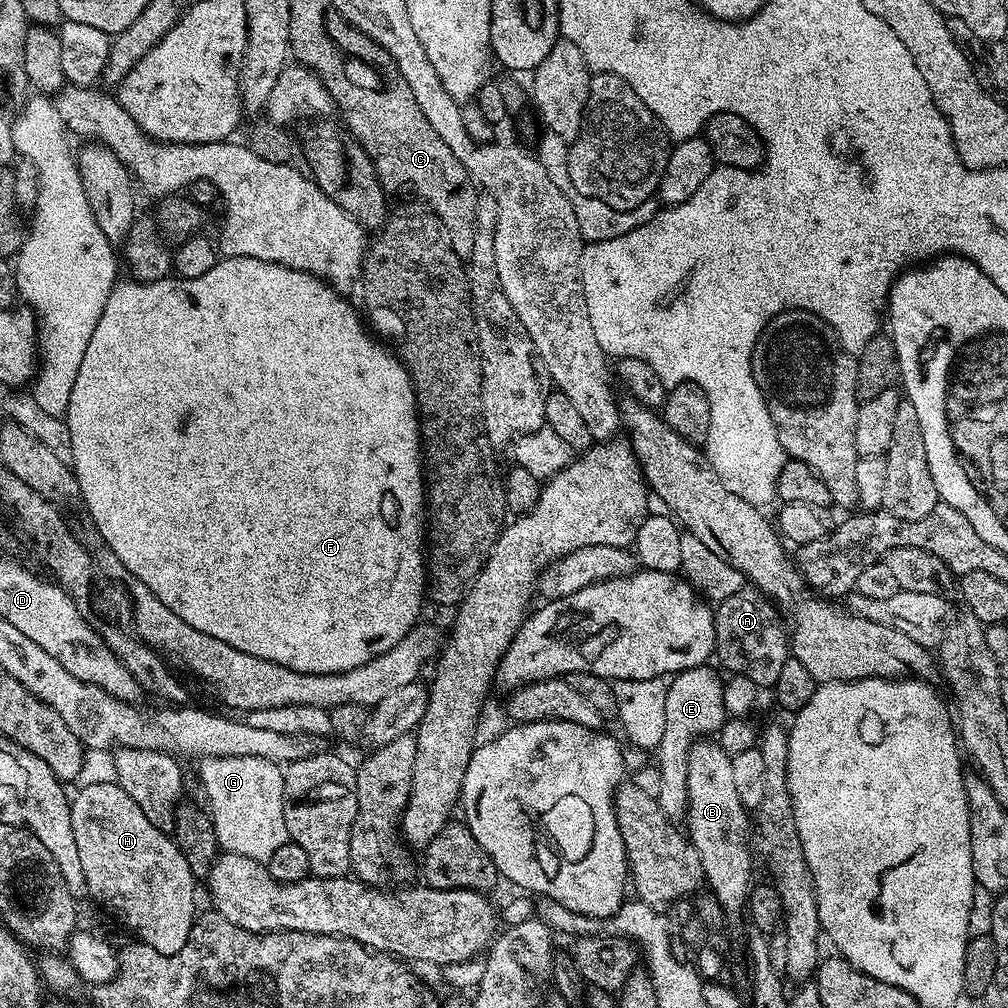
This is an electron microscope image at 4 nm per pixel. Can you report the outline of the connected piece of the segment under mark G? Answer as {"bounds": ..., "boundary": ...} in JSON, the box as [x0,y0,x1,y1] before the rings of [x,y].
{"bounds":[198,754,288,862],"boundary":[[[223,754],[199,759],[198,772],[208,798],[208,812],[223,851],[266,862],[288,839],[284,810],[284,775],[279,763],[254,756]]]}

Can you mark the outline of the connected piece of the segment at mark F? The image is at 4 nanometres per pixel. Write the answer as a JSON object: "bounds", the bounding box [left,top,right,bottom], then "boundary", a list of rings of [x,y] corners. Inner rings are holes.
{"bounds":[66,256,426,674],"boundary":[[[241,256],[217,259],[215,266],[198,278],[165,278],[149,284],[142,284],[131,278],[121,279],[112,289],[110,298],[106,298],[102,318],[98,318],[98,326],[94,326],[94,334],[90,334],[82,367],[78,369],[78,378],[74,378],[74,394],[70,394],[70,406],[66,413],[66,444],[68,448],[72,447],[70,467],[76,478],[78,496],[79,499],[84,499],[88,516],[104,539],[101,540],[103,547],[109,548],[116,555],[118,562],[126,566],[131,576],[150,586],[154,598],[158,598],[158,602],[162,602],[166,610],[174,610],[174,614],[178,614],[178,618],[182,618],[186,626],[194,626],[194,630],[202,630],[202,634],[210,634],[210,638],[218,638],[218,642],[226,642],[234,646],[234,650],[254,654],[254,658],[278,662],[278,666],[286,666],[302,674],[338,674],[354,670],[354,666],[362,666],[378,658],[378,654],[386,654],[386,650],[402,642],[404,635],[418,622],[419,616],[416,615],[424,604],[424,584],[426,588],[426,473],[422,463],[420,417],[412,379],[404,369],[399,355],[392,350],[387,352],[366,327],[361,313],[356,313],[340,296],[343,295],[331,284],[310,272],[299,272],[293,268],[284,268],[281,264]]]}

